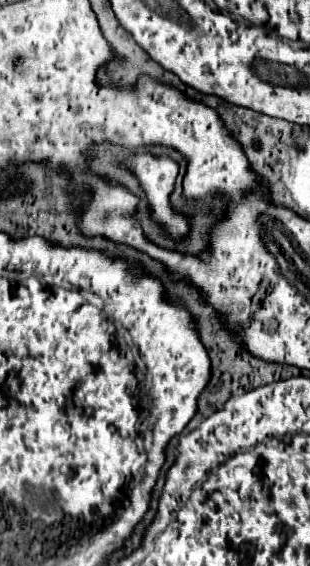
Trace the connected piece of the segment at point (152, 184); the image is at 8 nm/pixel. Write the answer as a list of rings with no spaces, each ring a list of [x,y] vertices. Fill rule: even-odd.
[[[135,154],[127,160],[127,166],[139,176],[139,182],[153,208],[155,220],[165,224],[173,238],[185,236],[189,222],[173,214],[169,208],[169,194],[173,192],[173,184],[179,172],[177,162],[173,162],[171,158],[155,158],[151,154]]]

